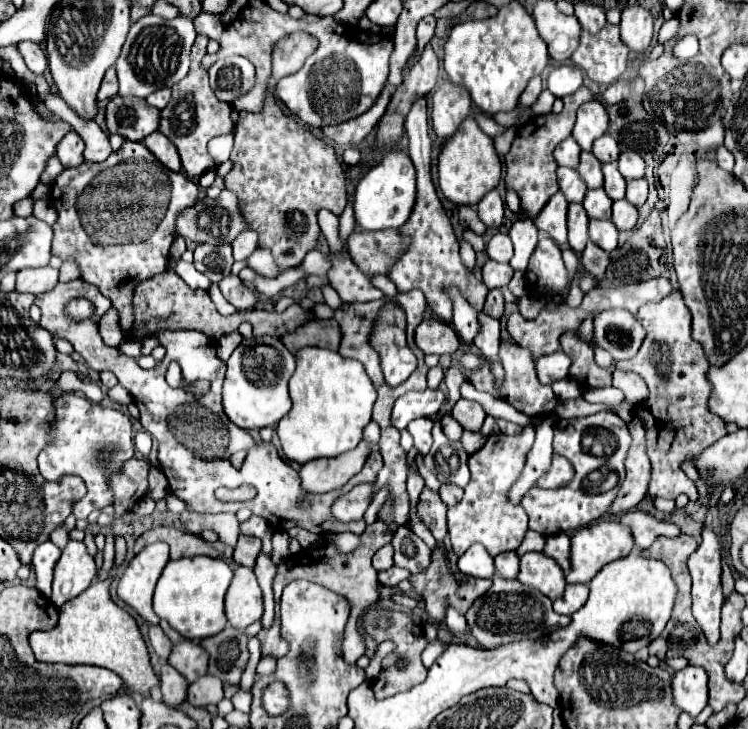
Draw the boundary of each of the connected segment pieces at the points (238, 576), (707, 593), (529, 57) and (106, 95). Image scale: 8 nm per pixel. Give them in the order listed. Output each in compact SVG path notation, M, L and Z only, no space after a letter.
M237 567L235 577L225 595L227 623L235 629L247 629L251 623L263 617L261 587L253 569Z
M711 525L703 527L703 543L689 557L689 571L693 577L693 617L703 629L707 641L713 645L719 639L719 613L725 597L721 589L721 541L719 533Z
M517 1L499 7L499 13L489 19L457 23L445 39L443 67L453 83L469 89L471 99L487 115L497 111L511 111L527 81L545 69L549 61L547 45L537 33L533 17Z
M109 69L103 77L103 83L101 83L101 89L97 93L97 99L99 101L105 101L105 99L111 99L117 95L117 73L115 69Z

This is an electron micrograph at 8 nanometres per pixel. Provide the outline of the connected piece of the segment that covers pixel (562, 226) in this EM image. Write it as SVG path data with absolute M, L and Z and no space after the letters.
M557 191L545 205L545 209L537 215L537 219L533 221L537 225L539 231L549 233L549 237L553 241L557 241L559 245L567 243L567 199L561 191Z

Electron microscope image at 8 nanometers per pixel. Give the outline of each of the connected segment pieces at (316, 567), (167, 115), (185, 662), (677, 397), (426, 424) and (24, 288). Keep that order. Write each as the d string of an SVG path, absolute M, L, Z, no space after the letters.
M375 521L373 525L369 525L365 529L365 533L361 535L361 547L355 549L353 553L337 553L333 545L323 545L323 547L311 547L311 549L305 549L297 555L291 555L279 569L277 569L277 575L275 575L275 581L273 581L273 591L275 591L275 623L271 629L261 629L259 631L259 641L261 641L261 649L263 649L263 655L269 653L269 655L275 655L275 657L281 657L289 643L285 643L285 639L281 637L281 619L279 619L279 597L281 597L281 591L287 583L295 581L295 579L307 579L311 583L319 583L323 587L327 587L329 591L335 591L339 593L341 597L345 597L351 605L351 615L349 615L349 621L347 621L347 627L345 627L345 633L343 633L343 657L349 665L353 665L363 653L365 653L365 643L363 643L363 637L359 635L359 627L357 627L357 617L369 609L371 605L377 603L377 587L379 587L379 581L377 581L377 571L373 569L371 565L371 557L377 553L377 549L381 549L385 543L391 541L391 535L387 531L387 523L383 521Z
M197 35L197 41L191 49L191 69L189 69L189 73L183 81L173 85L171 103L161 111L159 131L165 137L169 137L175 143L175 147L179 149L181 163L183 163L183 169L185 169L187 177L201 177L205 171L215 167L213 157L207 151L207 143L215 135L229 133L233 129L231 105L225 105L215 97L213 89L209 87L209 73L205 69L201 69L201 61L205 57L207 41L209 41L209 37Z
M181 641L173 647L169 663L191 683L207 673L207 653L197 641Z
M673 291L659 303L649 303L637 313L647 337L635 357L619 361L617 369L639 373L649 385L649 399L635 407L635 415L647 429L647 455L651 459L649 493L653 497L675 499L685 493L691 501L697 499L697 487L681 471L687 455L703 451L727 434L724 421L709 411L707 399L711 385L707 379L709 363L703 347L691 339L691 313L679 291Z
M415 419L408 425L408 430L414 440L414 447L417 447L423 455L431 449L431 429L433 421L431 419Z
M51 265L45 267L27 267L17 273L17 285L15 289L21 293L45 293L57 285L59 269L53 269Z

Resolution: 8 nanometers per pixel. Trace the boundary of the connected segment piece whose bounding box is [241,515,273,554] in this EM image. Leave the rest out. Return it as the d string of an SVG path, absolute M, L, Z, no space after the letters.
M251 515L247 521L241 523L241 533L245 535L255 535L262 541L261 551L268 554L272 551L272 537L273 531L267 525L267 521L263 517L257 517L257 515Z

